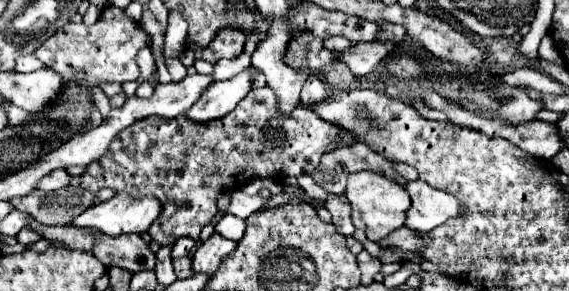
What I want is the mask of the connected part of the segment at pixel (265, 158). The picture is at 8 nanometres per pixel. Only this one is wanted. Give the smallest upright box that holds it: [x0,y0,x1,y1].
[80,87,360,245]

